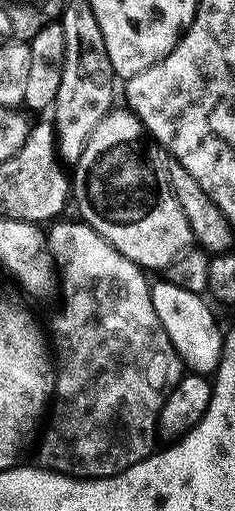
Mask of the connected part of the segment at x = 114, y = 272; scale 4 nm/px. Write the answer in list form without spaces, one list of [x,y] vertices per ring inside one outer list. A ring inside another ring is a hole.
[[[76,221],[77,223],[61,222],[54,222],[48,228],[50,231],[47,231],[47,248],[54,264],[59,268],[61,308],[54,313],[53,320],[49,323],[50,328],[48,327],[52,342],[53,339],[57,342],[57,351],[55,347],[55,398],[52,400],[51,414],[48,416],[48,419],[50,418],[49,428],[46,429],[45,436],[41,439],[41,448],[37,451],[36,462],[50,471],[56,471],[59,475],[72,475],[78,479],[105,479],[108,475],[118,475],[120,471],[126,471],[131,465],[135,465],[153,454],[155,450],[153,442],[159,439],[157,422],[167,397],[173,391],[173,386],[181,380],[183,364],[173,348],[171,338],[164,331],[159,317],[155,315],[150,291],[151,283],[150,280],[145,280],[146,272],[127,257],[123,257],[123,253],[116,251],[94,227],[88,227],[83,221]]]

